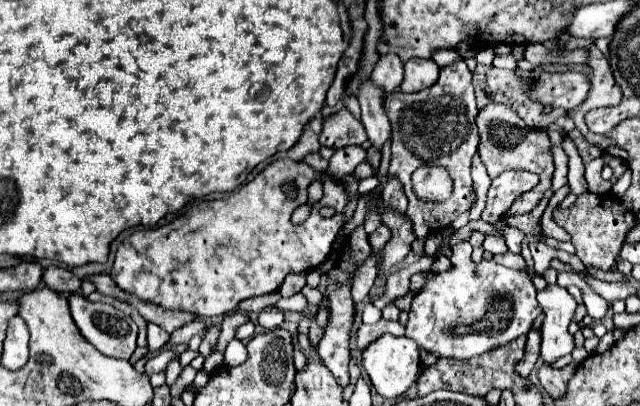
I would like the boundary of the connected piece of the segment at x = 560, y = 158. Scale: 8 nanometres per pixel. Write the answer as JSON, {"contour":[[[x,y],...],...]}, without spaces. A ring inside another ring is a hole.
{"contour":[[[552,145],[551,152],[555,164],[551,188],[553,191],[556,191],[567,184],[568,156],[564,152],[563,148],[558,145]]]}

